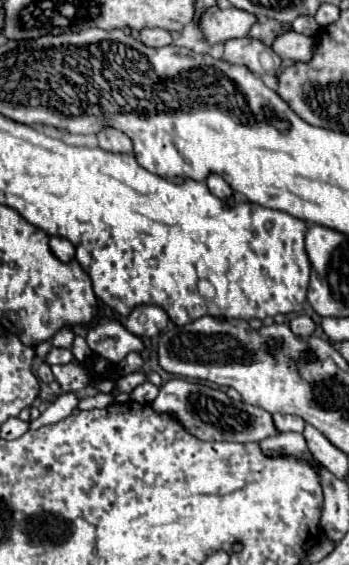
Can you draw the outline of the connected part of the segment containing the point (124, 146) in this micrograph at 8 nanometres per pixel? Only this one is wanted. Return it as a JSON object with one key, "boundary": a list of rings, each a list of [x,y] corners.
{"boundary":[[[105,127],[105,129],[101,129],[101,133],[97,133],[97,139],[99,139],[99,147],[105,149],[105,151],[111,151],[111,153],[133,153],[131,139],[125,133],[121,133],[119,129]]]}

